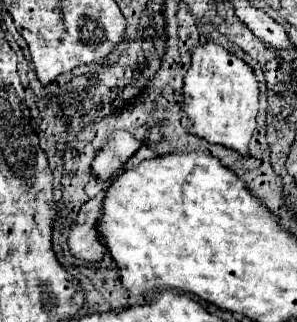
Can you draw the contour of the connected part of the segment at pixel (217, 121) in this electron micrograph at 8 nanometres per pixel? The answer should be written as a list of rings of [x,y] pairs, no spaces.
[[[206,41],[204,45],[198,43],[194,47],[192,67],[184,77],[184,103],[194,135],[246,155],[250,137],[256,131],[258,99],[260,87],[252,65],[214,41]]]

